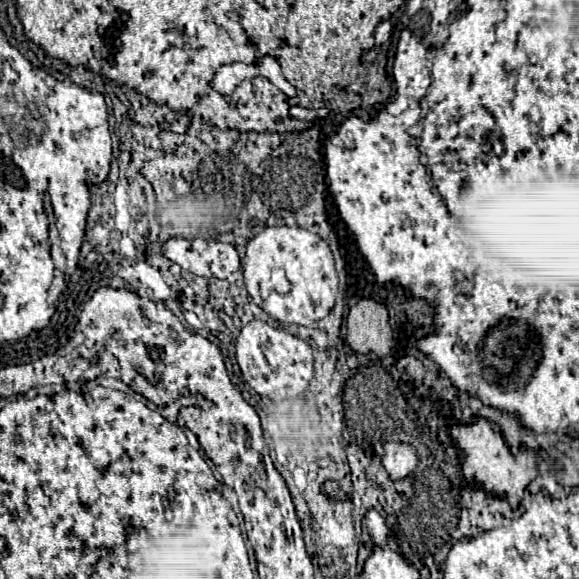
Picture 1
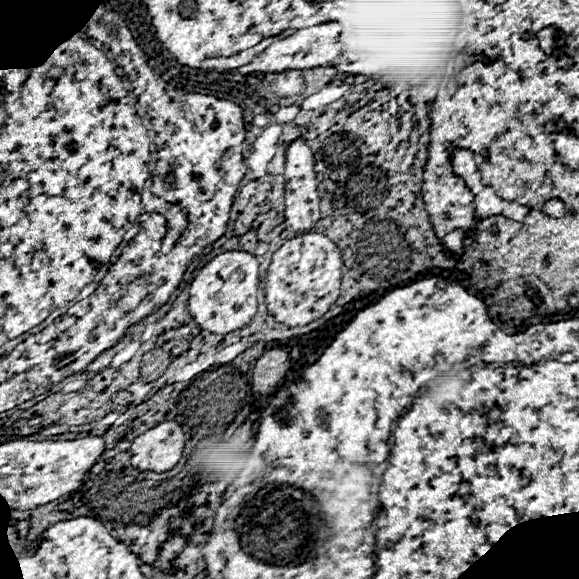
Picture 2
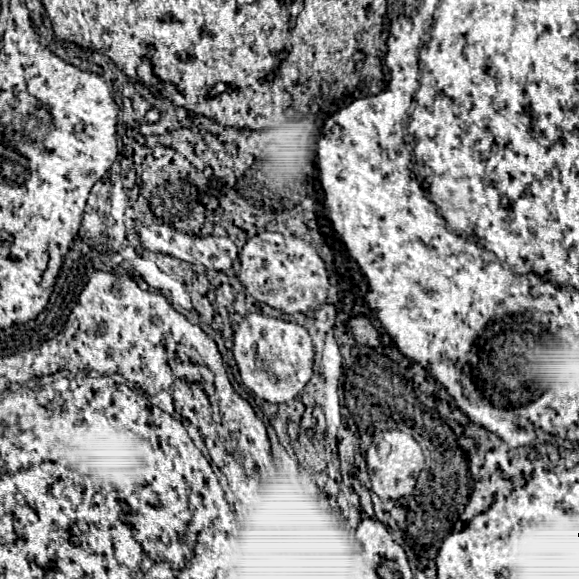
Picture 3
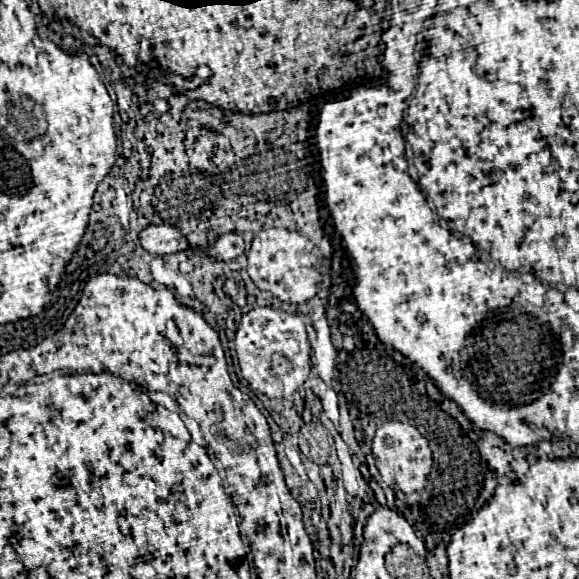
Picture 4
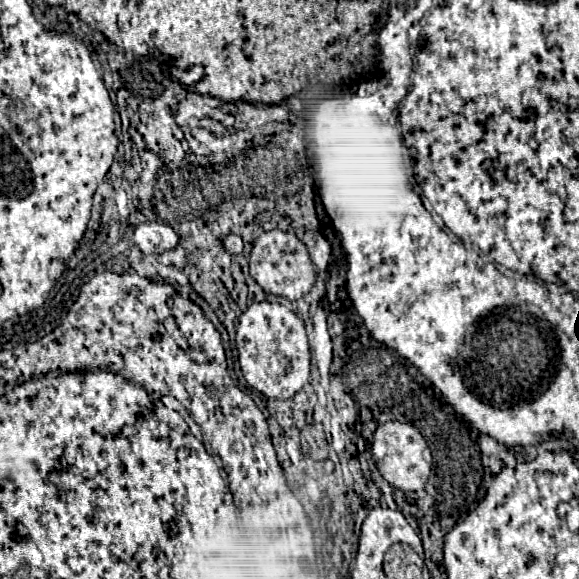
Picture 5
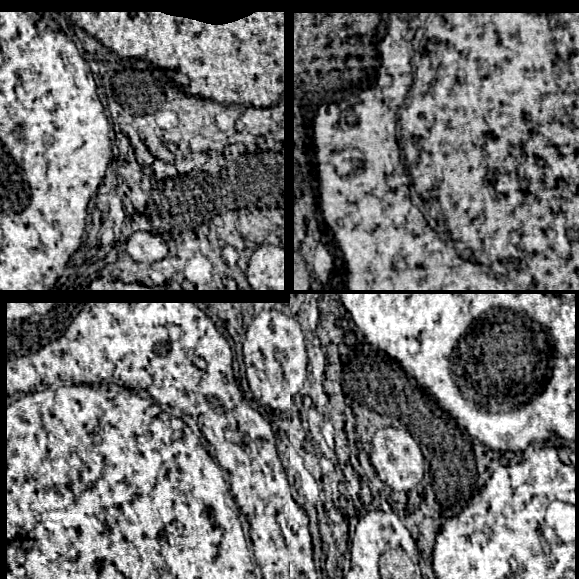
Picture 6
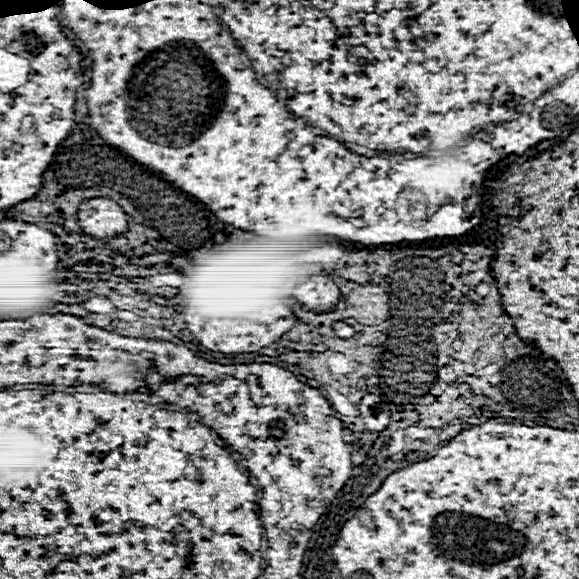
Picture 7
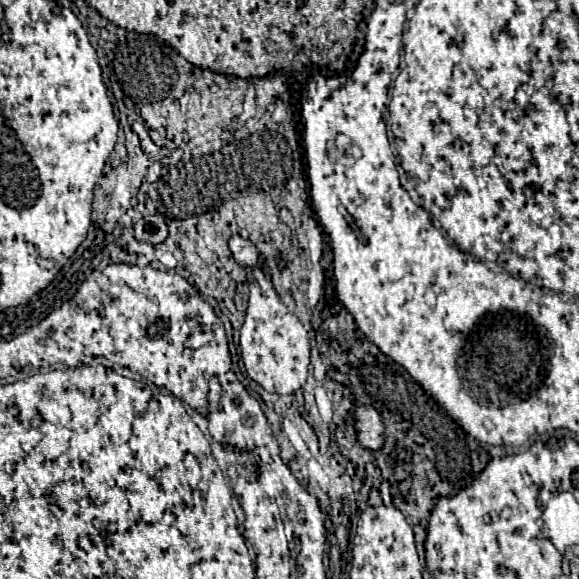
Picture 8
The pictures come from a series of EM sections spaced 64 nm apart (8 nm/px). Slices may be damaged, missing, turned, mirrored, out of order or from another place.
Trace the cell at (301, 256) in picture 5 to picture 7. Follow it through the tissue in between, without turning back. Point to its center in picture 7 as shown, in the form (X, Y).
(317, 293)

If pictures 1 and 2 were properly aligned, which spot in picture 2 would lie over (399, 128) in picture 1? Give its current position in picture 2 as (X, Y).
(474, 349)

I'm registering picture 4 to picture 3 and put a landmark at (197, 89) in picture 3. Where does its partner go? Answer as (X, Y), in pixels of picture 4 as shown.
(189, 79)

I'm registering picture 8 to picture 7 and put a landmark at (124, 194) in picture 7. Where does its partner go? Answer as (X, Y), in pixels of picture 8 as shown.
(419, 429)

